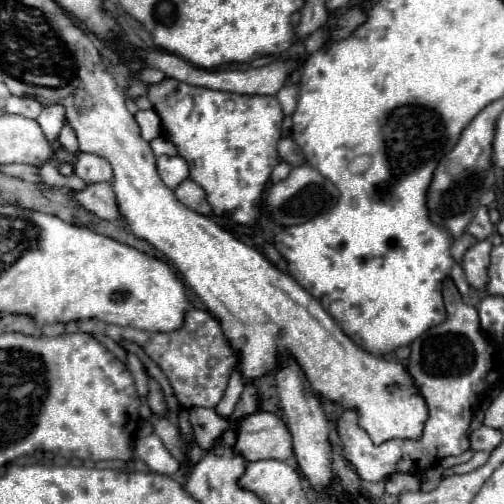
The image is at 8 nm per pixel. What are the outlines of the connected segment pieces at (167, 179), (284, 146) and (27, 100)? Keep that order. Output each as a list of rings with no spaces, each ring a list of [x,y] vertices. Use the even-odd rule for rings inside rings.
[[[160,155],[156,159],[156,169],[160,179],[174,189],[176,185],[180,185],[184,179],[188,179],[188,165],[182,157],[170,157],[170,155]]]
[[[282,137],[278,141],[278,155],[282,161],[290,163],[290,165],[302,165],[304,163],[304,157],[302,157],[302,151],[298,149],[298,145],[294,143],[294,139],[290,137]]]
[[[8,97],[4,103],[4,109],[6,113],[16,113],[16,115],[36,119],[38,113],[42,111],[42,105],[32,97]]]

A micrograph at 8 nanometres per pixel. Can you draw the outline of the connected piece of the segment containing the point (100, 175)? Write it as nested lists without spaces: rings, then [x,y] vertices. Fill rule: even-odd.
[[[80,153],[78,161],[74,165],[74,173],[84,181],[84,183],[100,183],[100,181],[112,181],[112,169],[110,163],[98,155],[90,153]]]

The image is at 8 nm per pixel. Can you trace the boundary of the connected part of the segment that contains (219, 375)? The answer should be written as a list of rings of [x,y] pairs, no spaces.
[[[188,309],[184,315],[182,327],[176,331],[170,331],[170,333],[148,333],[148,331],[140,331],[140,329],[132,329],[132,327],[106,325],[96,319],[66,323],[66,333],[78,333],[78,331],[90,333],[94,337],[108,335],[116,343],[132,341],[132,343],[140,345],[146,351],[146,355],[168,375],[178,403],[186,409],[216,407],[216,403],[222,399],[222,393],[228,385],[228,377],[236,365],[236,357],[234,357],[228,341],[222,335],[220,323],[208,311],[200,311],[200,309]]]

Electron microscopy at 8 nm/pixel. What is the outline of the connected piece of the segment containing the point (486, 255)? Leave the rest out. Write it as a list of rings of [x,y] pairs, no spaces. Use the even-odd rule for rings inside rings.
[[[482,239],[464,253],[462,269],[468,277],[468,283],[476,289],[486,287],[486,281],[488,281],[486,269],[488,269],[488,261],[490,261],[490,249],[492,249],[492,243],[488,239]]]

